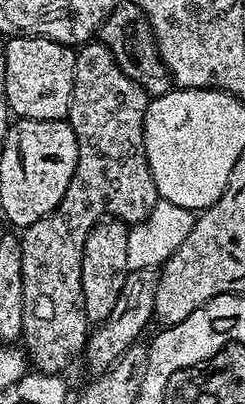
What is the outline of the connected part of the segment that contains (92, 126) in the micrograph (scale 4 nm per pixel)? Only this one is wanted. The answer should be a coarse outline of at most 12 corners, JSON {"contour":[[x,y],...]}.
{"contour":[[98,41],[75,51],[77,169],[21,235],[30,366],[89,334],[85,237],[160,200],[149,97]]}

